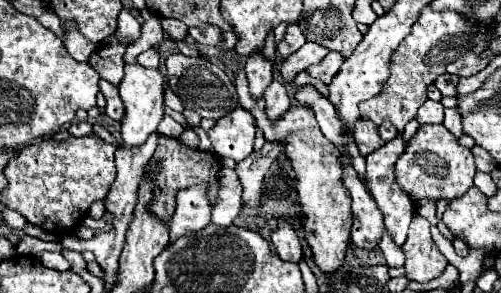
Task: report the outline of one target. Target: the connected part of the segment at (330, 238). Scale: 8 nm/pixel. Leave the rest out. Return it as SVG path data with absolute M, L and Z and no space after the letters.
M244 70L236 74L236 92L240 98L242 108L252 112L256 118L258 128L262 128L264 138L270 142L286 142L286 156L292 162L292 168L296 170L298 180L298 202L302 204L304 214L304 230L306 230L306 242L310 244L314 252L314 260L320 270L334 272L344 258L346 244L350 240L350 226L352 226L352 214L350 214L350 196L342 186L342 168L338 160L338 148L320 132L316 118L312 116L310 108L292 106L284 118L278 122L270 122L264 116L264 102L256 104L248 92L248 82L244 76Z

